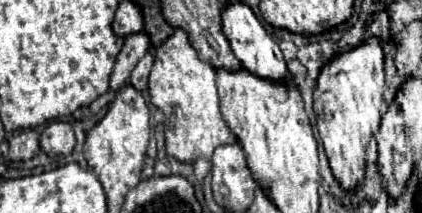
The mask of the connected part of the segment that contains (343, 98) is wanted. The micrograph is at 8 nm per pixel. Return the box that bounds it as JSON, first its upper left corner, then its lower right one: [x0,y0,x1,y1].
[313,36,387,188]

